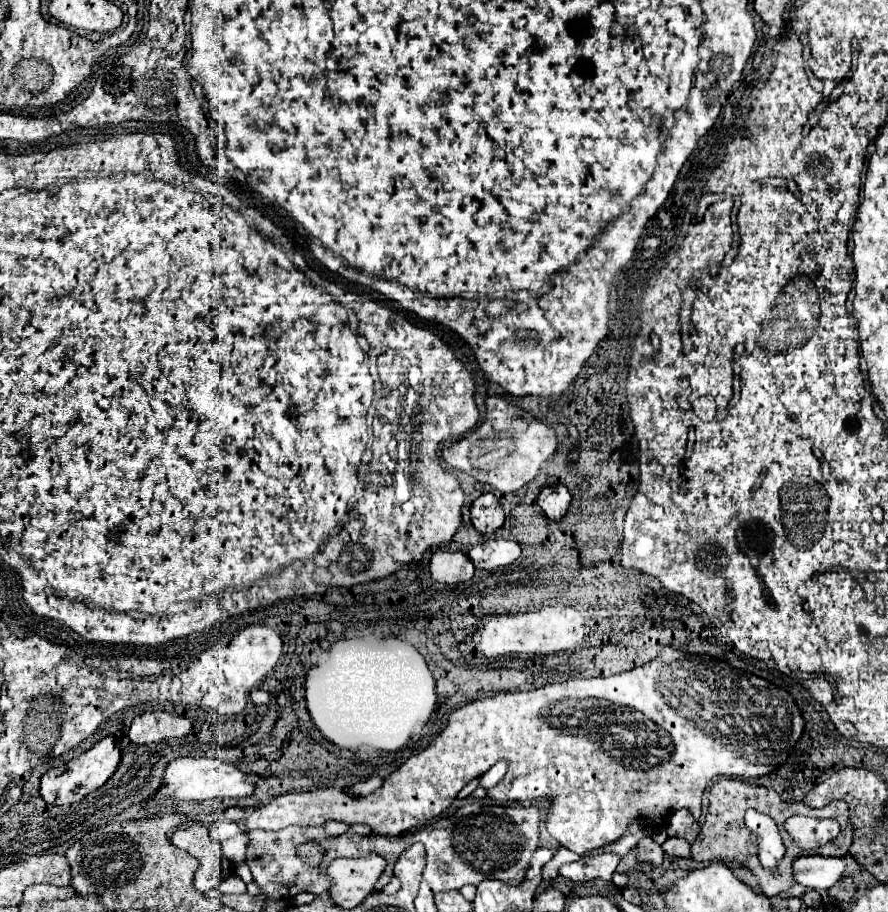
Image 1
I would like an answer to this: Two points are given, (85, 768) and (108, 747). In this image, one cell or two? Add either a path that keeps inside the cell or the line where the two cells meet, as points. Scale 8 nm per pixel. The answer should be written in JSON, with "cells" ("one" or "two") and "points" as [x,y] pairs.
{"cells":"one","points":[[93,754]]}

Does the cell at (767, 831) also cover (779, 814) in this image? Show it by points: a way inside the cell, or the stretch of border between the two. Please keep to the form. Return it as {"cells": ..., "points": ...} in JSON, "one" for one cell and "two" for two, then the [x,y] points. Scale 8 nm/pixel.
{"cells":"two","points":[[745,814],[748,809],[755,809],[773,818],[774,823],[779,827],[786,846],[785,857]]}

